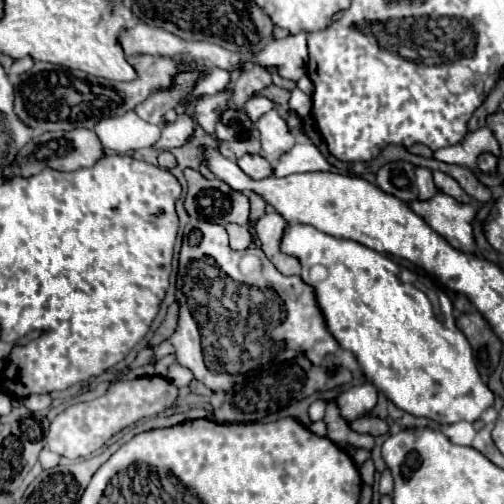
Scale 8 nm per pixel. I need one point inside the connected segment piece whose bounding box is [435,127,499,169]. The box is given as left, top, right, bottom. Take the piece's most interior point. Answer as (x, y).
(465, 153)

